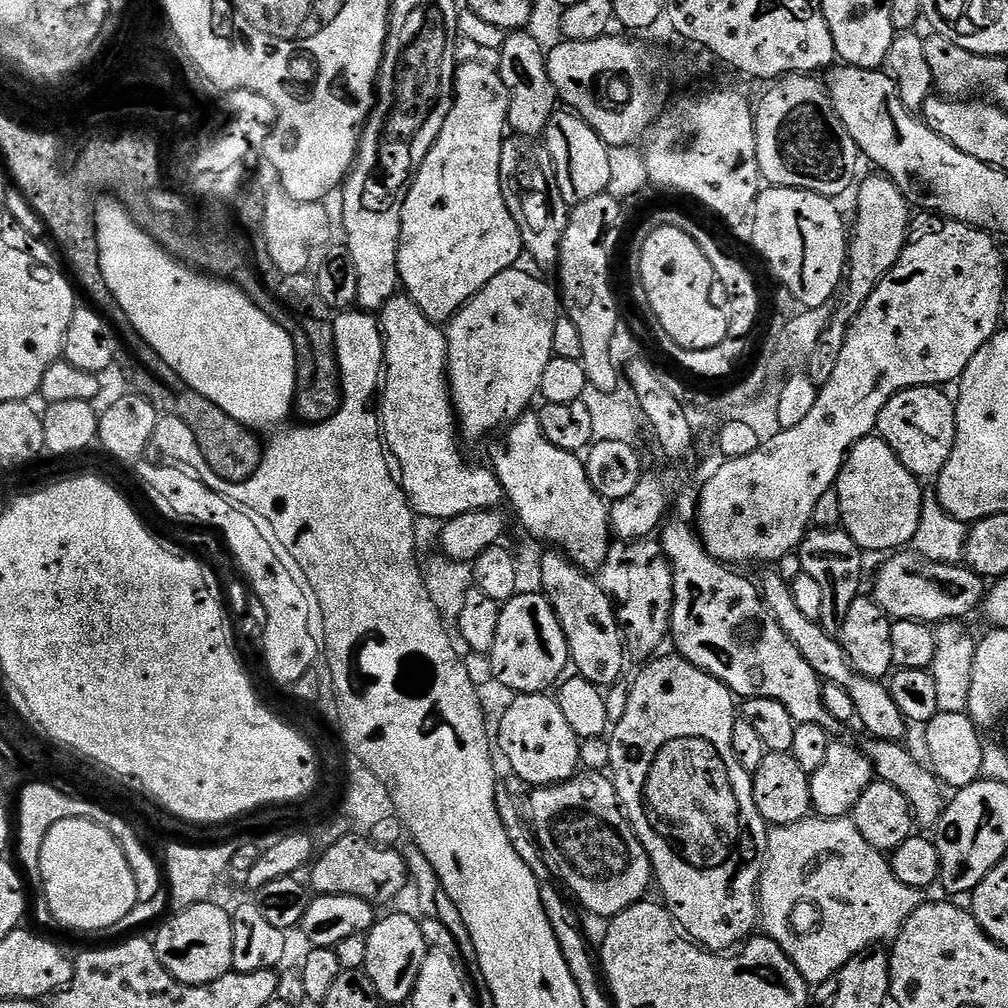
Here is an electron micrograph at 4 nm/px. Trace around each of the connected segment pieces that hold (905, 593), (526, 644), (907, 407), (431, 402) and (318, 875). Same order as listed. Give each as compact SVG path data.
M898 552L878 572L872 590L873 600L894 620L918 620L927 624L940 624L965 619L964 616L976 611L983 605L987 595L985 579L971 568L962 564L934 563L925 560L914 552Z
M536 590L523 592L507 600L500 609L498 634L490 653L493 674L517 694L544 694L565 675L564 667L569 667L568 643L545 596Z
M936 386L902 390L894 398L890 398L890 402L886 402L886 406L882 406L882 414L876 423L876 432L880 439L888 443L890 450L894 450L894 454L898 454L898 462L902 462L902 466L906 466L906 470L910 470L918 478L925 478L924 476L936 478L946 466L951 450L954 449L956 405L953 397L951 395L948 397L944 392L947 391Z
M407 294L391 296L384 304L384 369L378 415L382 421L382 439L398 469L400 487L404 489L412 511L423 519L425 516L428 520L447 522L462 514L499 509L500 503L505 503L506 493L491 467L479 468L478 465L464 460L460 453L462 440L458 435L452 393L448 391L448 337L441 329L439 332L436 328L439 327L426 318L424 311Z
M360 834L339 839L330 850L315 857L311 868L311 891L322 896L357 896L363 900L379 902L394 899L410 884L407 864L401 853L395 847L381 847Z

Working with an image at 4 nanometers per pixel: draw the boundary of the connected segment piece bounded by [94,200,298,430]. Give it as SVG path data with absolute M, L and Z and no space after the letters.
M120 200L97 203L94 219L102 278L106 278L110 294L114 294L118 306L122 306L131 331L136 331L160 355L161 362L181 380L184 388L192 388L202 394L202 398L210 398L210 402L226 410L230 418L253 430L260 430L263 424L281 425L298 383L292 335L282 330L268 311L229 279L189 268L171 256Z

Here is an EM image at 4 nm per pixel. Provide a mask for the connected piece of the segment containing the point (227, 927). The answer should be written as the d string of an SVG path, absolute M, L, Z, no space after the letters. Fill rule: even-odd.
M212 903L196 904L177 911L154 935L156 953L162 966L166 966L175 980L184 984L209 984L233 971L232 912Z

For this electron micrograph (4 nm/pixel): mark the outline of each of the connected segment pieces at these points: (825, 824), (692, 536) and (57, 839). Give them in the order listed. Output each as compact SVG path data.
M848 816L833 820L809 818L781 824L769 831L768 856L757 892L760 926L765 935L778 942L810 986L824 984L858 953L883 945L883 940L895 941L910 914L920 908L920 896L921 889L898 882L889 857L862 838L855 819Z
M671 520L663 525L658 544L673 574L670 640L676 643L675 651L698 670L718 678L737 697L770 698L782 702L797 724L814 722L835 729L837 722L826 710L820 676L802 658L798 646L786 638L782 626L764 605L759 587L714 559L689 521Z
M92 818L63 820L52 827L50 834L46 834L46 842L42 842L38 879L44 883L44 900L53 918L62 927L73 928L76 932L100 932L103 928L112 930L138 903L134 874L126 862L126 854L107 827L96 822Z

